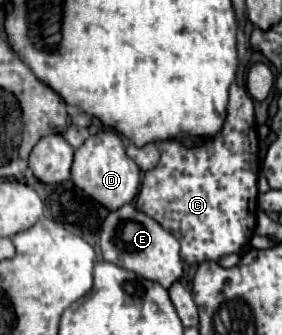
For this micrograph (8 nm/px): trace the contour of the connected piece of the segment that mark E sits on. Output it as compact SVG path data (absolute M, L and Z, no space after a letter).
M125 204L117 212L109 214L103 222L101 230L101 252L107 262L143 274L147 280L159 282L163 288L169 288L183 276L183 260L179 256L179 240L163 230L159 222L155 222L145 212L133 210L131 204Z

